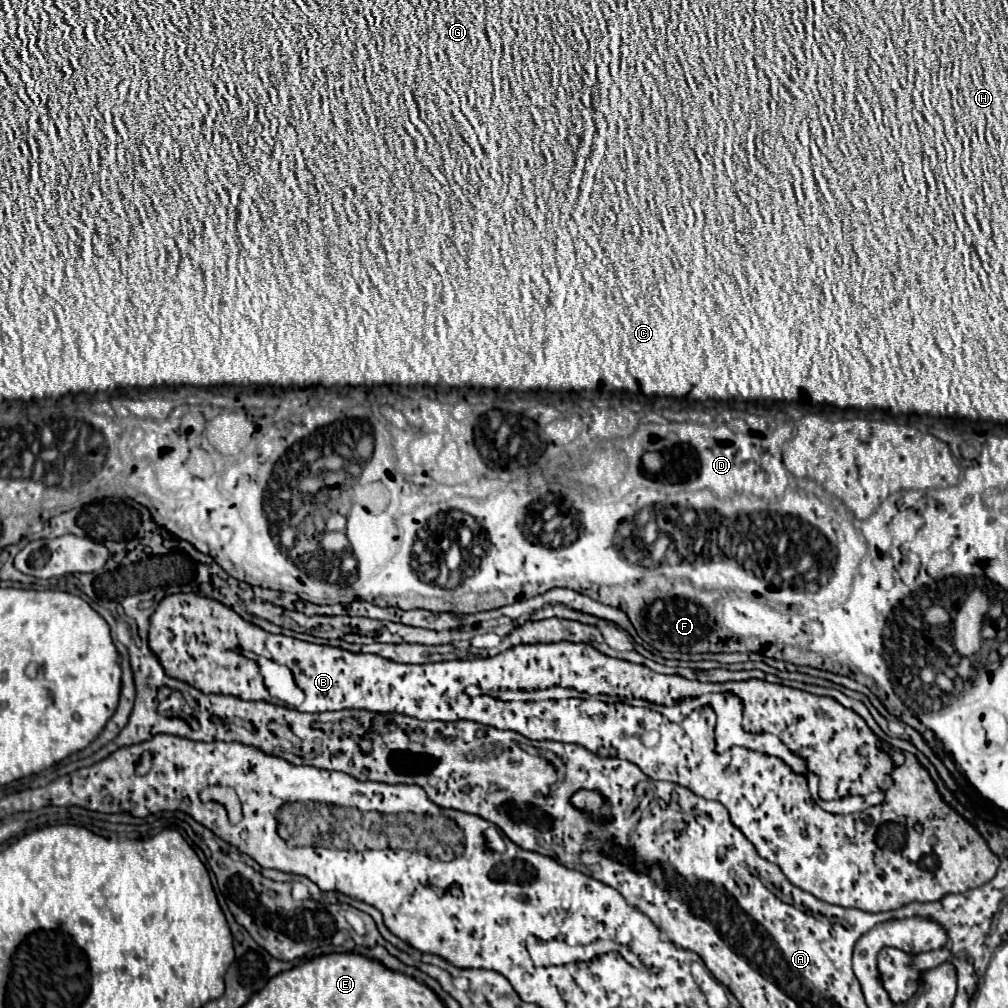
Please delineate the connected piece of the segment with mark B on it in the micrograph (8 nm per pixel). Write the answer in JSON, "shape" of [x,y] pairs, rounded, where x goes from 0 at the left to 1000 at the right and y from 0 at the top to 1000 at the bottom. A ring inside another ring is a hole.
{"shape":[[[190,587],[165,591],[155,603],[155,607],[151,609],[149,619],[151,619],[149,641],[151,641],[151,647],[157,651],[159,659],[163,661],[165,669],[175,675],[187,677],[188,681],[204,688],[208,687],[230,688],[240,694],[262,694],[262,696],[272,696],[272,692],[276,692],[292,700],[296,705],[305,707],[355,702],[355,704],[367,704],[375,708],[393,706],[415,714],[438,714],[438,716],[472,714],[476,718],[490,720],[494,724],[510,724],[526,734],[552,734],[552,736],[575,738],[595,752],[603,752],[603,750],[623,752],[641,770],[649,774],[671,776],[675,780],[685,782],[692,790],[698,790],[702,794],[712,794],[714,798],[718,798],[724,806],[728,819],[738,825],[738,829],[748,837],[750,845],[756,851],[772,857],[778,869],[788,879],[823,897],[851,901],[857,905],[877,905],[877,903],[889,903],[893,899],[899,899],[901,895],[927,895],[929,891],[935,891],[938,887],[964,883],[968,879],[974,879],[976,875],[982,875],[992,859],[990,849],[980,841],[972,825],[933,792],[925,772],[911,758],[911,754],[905,748],[899,748],[897,760],[893,762],[883,760],[885,754],[881,752],[881,748],[869,740],[871,736],[869,728],[859,720],[859,716],[847,704],[837,702],[827,692],[808,690],[804,687],[796,687],[774,679],[764,679],[758,675],[716,679],[716,687],[730,688],[736,696],[736,702],[738,702],[736,722],[746,726],[770,728],[790,750],[798,752],[802,764],[808,766],[813,772],[813,790],[816,794],[848,789],[858,791],[867,784],[879,786],[879,794],[873,800],[865,800],[857,806],[849,806],[847,810],[827,810],[823,806],[817,806],[804,792],[800,772],[784,766],[784,762],[778,756],[774,756],[773,752],[763,751],[754,746],[744,746],[746,744],[736,740],[730,740],[724,742],[724,746],[712,748],[708,744],[709,706],[703,700],[685,698],[685,696],[690,696],[685,692],[704,687],[702,679],[696,679],[692,675],[681,675],[677,671],[659,671],[659,669],[647,667],[641,661],[605,653],[583,639],[569,639],[569,637],[528,639],[528,641],[504,643],[502,647],[496,647],[490,653],[448,655],[433,657],[433,659],[395,659],[395,657],[377,653],[373,649],[351,649],[331,641],[300,637],[282,629],[268,629],[244,617],[220,597],[190,589]],[[240,645],[262,649],[268,655],[258,651],[256,653],[258,667],[256,667],[254,657],[246,655],[240,649]],[[466,679],[476,681],[478,685],[482,685],[482,688],[494,688],[497,694],[488,690],[466,692],[462,688],[462,681]],[[582,688],[612,690],[615,694],[632,693],[626,695],[627,700],[617,700],[617,698],[599,697],[589,692],[582,692]],[[679,696],[681,696],[681,710],[675,710],[675,702]],[[646,697],[670,698],[666,701],[656,700],[656,707],[663,709],[668,716],[657,708],[645,704],[644,702],[648,702]],[[907,817],[915,817],[915,823],[909,823]]]}

